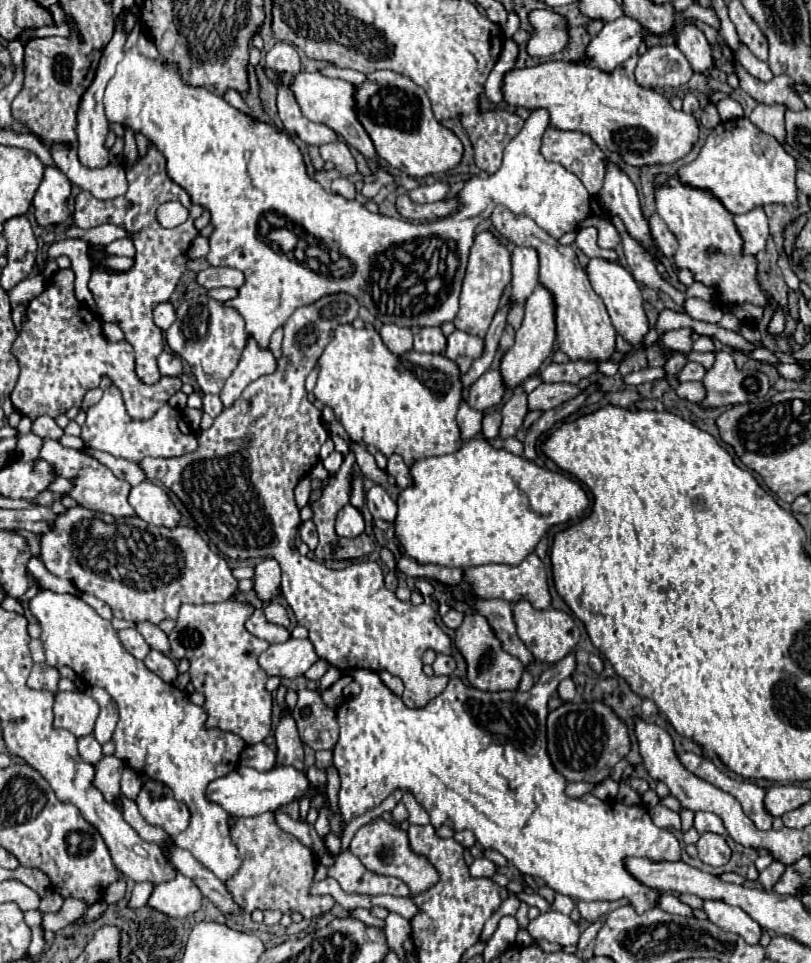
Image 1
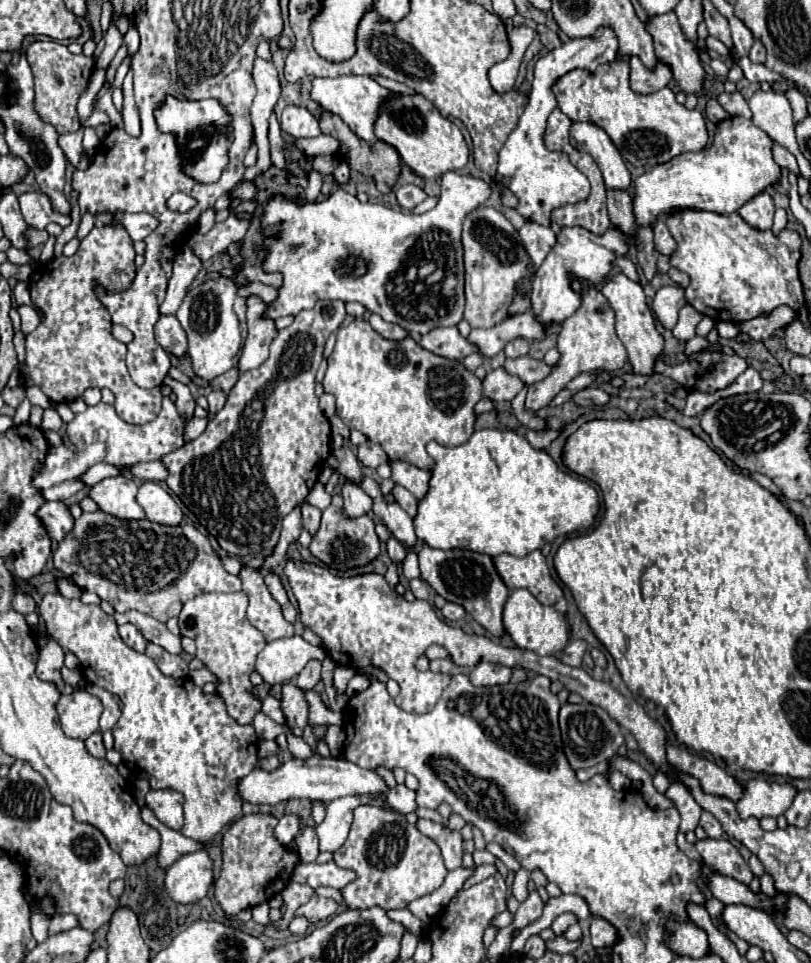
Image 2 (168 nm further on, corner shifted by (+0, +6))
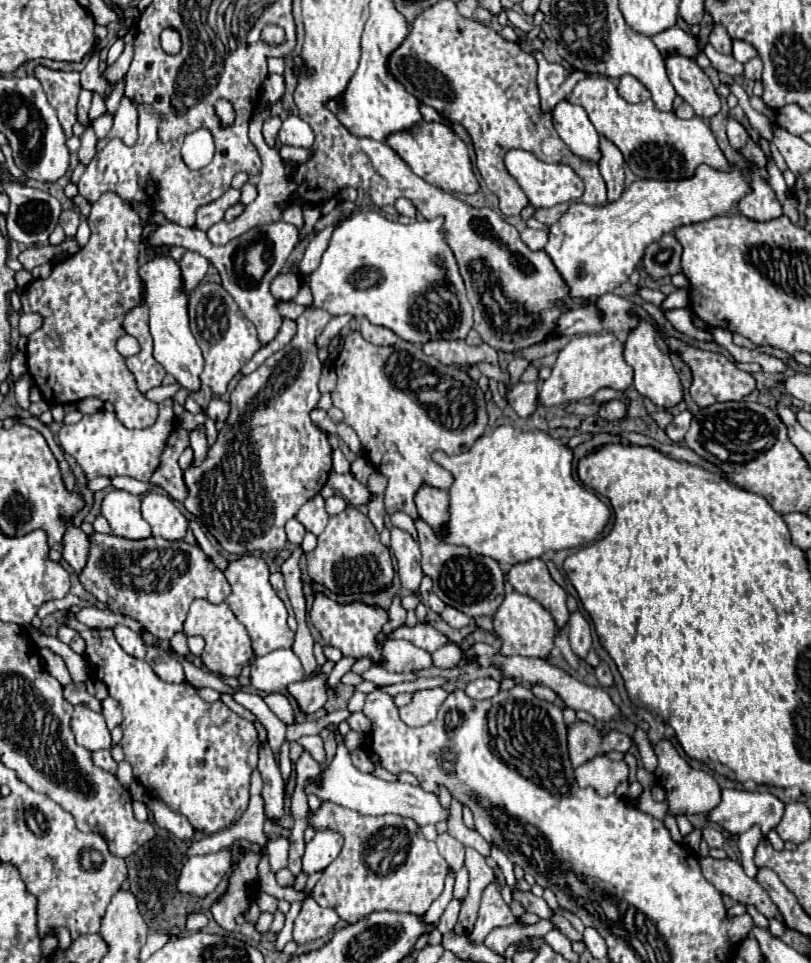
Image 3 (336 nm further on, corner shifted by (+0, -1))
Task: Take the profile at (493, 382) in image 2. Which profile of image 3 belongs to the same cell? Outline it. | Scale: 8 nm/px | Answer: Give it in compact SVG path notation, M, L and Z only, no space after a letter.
M518 383L506 399L520 417L530 417L538 407L538 383Z

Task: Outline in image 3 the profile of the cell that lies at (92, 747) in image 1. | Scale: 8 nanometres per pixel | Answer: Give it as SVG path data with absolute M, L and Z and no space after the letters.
M102 749L102 751L94 751L94 753L92 753L92 759L94 759L94 763L96 763L98 767L102 767L104 771L108 771L108 773L116 775L118 763L116 763L116 761L112 759L112 755L110 755L110 749Z

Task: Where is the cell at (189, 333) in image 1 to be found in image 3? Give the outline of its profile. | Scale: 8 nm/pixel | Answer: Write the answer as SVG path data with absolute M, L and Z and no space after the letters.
M218 283L198 285L190 293L188 311L190 311L190 329L196 337L198 347L202 349L202 355L206 361L200 379L204 385L208 385L212 389L214 395L220 397L226 393L230 379L240 373L242 365L252 359L252 355L262 347L262 343L258 343L258 333L256 333L254 323L250 323L242 315L242 311L234 303L232 295Z

